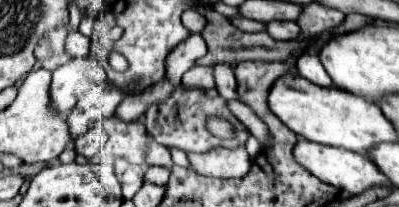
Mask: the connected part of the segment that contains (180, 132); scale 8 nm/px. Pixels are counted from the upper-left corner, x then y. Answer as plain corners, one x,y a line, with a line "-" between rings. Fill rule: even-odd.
178,82
174,86
174,92
170,94
170,98
166,100
160,100
156,104
152,104
144,116
142,116
142,124
146,126
146,132
150,132
150,136
154,136
154,140
158,140
158,144
162,146
168,146
168,148
180,148
184,152
196,152
196,154
204,154
204,152
210,152
218,146
224,146
224,148
240,148
246,144
246,140
250,138
250,132
248,128
238,122
238,118
234,120
234,126
238,130
238,136
230,142
226,140
218,140
214,138
204,122
206,122
206,114
218,114
218,116
224,116
224,118
230,118
234,116
228,108
228,102
220,96
214,96
214,98
208,98
204,94
202,88
186,88
182,82

